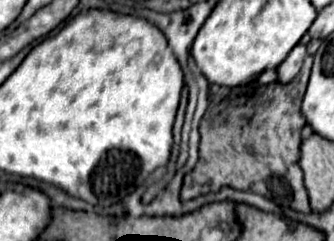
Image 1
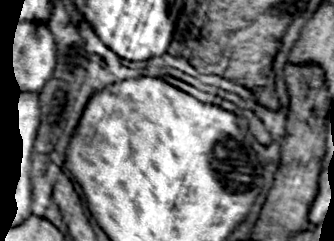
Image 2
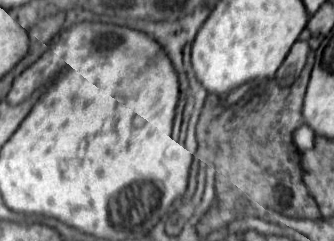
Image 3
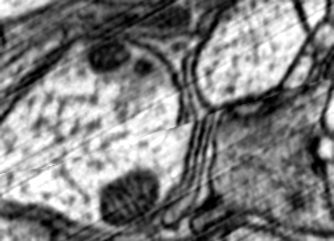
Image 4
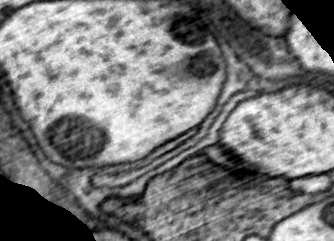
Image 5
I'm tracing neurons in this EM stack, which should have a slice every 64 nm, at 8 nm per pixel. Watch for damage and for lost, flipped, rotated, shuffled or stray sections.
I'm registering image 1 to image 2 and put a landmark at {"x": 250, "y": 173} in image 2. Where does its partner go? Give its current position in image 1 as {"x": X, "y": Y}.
{"x": 109, "y": 196}

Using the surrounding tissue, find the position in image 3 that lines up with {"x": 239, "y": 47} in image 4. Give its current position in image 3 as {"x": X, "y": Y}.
{"x": 237, "y": 35}

